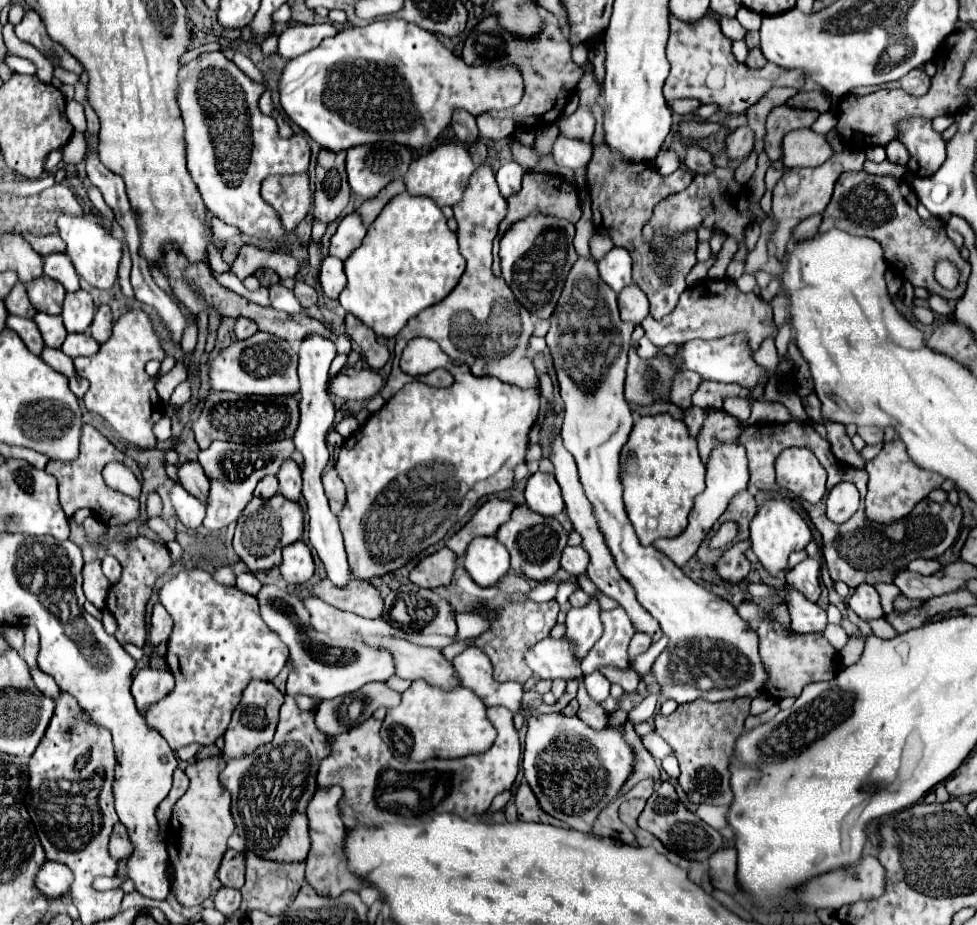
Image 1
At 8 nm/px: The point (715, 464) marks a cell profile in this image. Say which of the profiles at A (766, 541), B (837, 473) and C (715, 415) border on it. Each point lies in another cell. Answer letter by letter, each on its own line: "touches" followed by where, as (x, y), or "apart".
A: apart
B: touches (748, 461)
C: touches (716, 446)

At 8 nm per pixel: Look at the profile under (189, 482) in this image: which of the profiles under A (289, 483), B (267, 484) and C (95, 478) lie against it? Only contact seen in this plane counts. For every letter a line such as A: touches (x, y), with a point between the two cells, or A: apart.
A: apart
B: apart
C: apart

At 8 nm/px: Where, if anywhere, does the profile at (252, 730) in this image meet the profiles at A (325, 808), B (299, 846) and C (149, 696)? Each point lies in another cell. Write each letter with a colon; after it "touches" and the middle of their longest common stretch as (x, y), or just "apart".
A: apart
B: touches (269, 741)
C: apart

